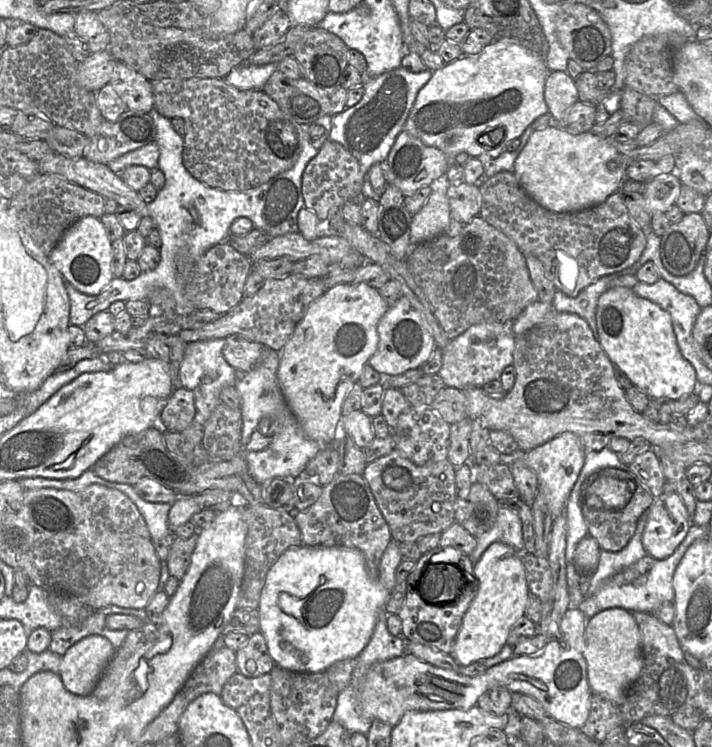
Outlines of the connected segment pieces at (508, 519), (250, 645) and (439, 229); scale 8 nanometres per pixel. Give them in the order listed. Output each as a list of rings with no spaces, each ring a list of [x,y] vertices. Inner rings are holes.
[[[499,502],[499,509],[493,527],[477,538],[477,545],[469,555],[475,565],[483,552],[494,542],[503,542],[521,554],[524,553],[522,523],[517,510],[507,503]]]
[[[259,632],[249,636],[248,641],[235,654],[237,671],[249,678],[269,673],[275,666],[266,640]]]
[[[443,174],[429,186],[431,194],[422,208],[412,215],[410,240],[413,246],[435,239],[444,234],[451,219],[447,191],[450,181]]]

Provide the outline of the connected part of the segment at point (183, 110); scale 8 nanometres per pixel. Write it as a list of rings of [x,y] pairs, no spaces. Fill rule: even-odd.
[[[190,78],[190,79],[160,79],[151,81],[154,95],[154,107],[171,120],[175,131],[184,137],[183,162],[190,174],[203,184],[224,191],[245,191],[260,186],[276,175],[290,169],[296,162],[301,149],[299,123],[283,111],[277,103],[262,90],[242,90],[226,82],[223,78]]]

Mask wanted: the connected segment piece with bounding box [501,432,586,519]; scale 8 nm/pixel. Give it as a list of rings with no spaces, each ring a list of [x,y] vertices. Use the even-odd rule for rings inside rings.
[[[564,432],[529,451],[518,448],[509,454],[501,453],[501,463],[511,466],[516,460],[523,460],[535,472],[538,489],[543,492],[547,507],[554,519],[565,511],[571,490],[585,463],[585,454],[586,449],[580,438],[572,432]]]

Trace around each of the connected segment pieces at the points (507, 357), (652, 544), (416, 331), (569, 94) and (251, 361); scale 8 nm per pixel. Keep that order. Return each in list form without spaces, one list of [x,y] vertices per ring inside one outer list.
[[[513,321],[477,323],[451,340],[443,350],[442,365],[437,373],[446,386],[466,390],[482,387],[492,380],[499,380],[506,366],[513,363],[516,337]]]
[[[677,492],[661,493],[649,507],[642,544],[655,559],[669,557],[684,540],[690,527],[690,516]]]
[[[405,295],[388,308],[378,323],[377,332],[377,349],[368,364],[380,374],[395,376],[409,369],[419,368],[437,347],[419,312]]]
[[[551,71],[544,88],[548,112],[560,121],[565,111],[578,101],[575,80],[566,71]]]
[[[232,334],[225,338],[223,356],[236,372],[248,372],[259,363],[263,350],[261,343]]]

